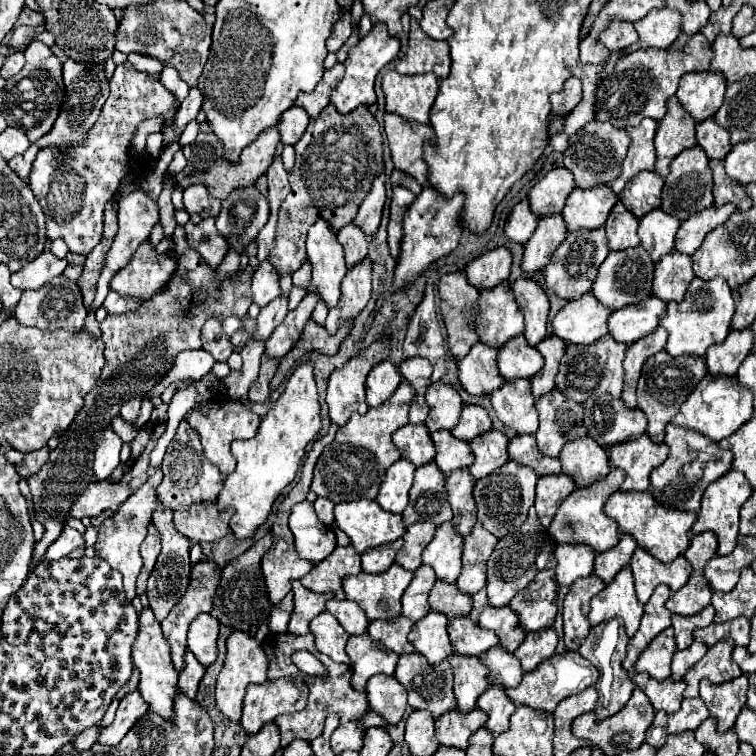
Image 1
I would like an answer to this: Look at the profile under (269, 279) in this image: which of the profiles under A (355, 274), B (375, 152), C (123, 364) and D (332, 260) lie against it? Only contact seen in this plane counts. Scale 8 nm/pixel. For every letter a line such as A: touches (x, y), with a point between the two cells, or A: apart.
A: apart
B: touches (272, 266)
C: touches (251, 285)
D: apart

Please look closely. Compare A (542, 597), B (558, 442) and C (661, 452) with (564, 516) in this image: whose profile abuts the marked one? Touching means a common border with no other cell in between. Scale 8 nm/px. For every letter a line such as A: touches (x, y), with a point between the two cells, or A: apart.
A: apart
B: apart
C: touches (623, 472)

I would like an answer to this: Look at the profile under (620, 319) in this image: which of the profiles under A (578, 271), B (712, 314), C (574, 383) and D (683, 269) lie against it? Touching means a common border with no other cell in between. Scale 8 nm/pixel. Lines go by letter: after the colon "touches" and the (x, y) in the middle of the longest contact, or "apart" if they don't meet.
A: apart
B: touches (663, 315)
C: touches (616, 340)
D: touches (659, 298)

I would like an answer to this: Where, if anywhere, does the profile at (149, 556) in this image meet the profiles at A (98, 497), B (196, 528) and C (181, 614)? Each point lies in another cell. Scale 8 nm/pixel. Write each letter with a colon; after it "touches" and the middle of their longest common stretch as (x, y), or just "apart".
A: apart
B: apart
C: apart

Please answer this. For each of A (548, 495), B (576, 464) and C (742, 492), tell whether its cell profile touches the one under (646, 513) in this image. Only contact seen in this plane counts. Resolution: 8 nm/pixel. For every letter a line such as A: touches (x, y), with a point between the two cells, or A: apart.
A: apart
B: apart
C: touches (693, 523)

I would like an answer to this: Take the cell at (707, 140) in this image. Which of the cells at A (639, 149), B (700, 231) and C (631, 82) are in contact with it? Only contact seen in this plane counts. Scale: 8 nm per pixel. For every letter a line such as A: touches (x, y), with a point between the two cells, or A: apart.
A: apart
B: apart
C: apart

